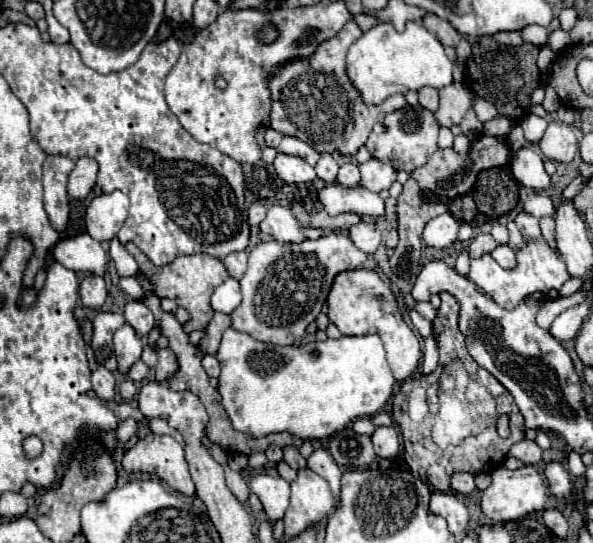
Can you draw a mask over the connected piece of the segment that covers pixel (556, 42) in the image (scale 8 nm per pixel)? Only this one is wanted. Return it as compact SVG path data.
M557 29L551 33L547 45L556 53L565 50L571 44L570 33L562 29Z

